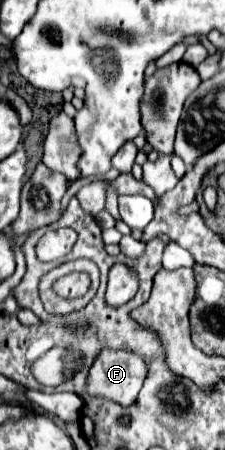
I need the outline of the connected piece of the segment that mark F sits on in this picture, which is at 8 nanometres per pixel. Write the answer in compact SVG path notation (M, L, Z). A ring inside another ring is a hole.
M101 350L89 370L85 394L129 407L137 400L145 376L147 364L141 356L125 350Z

